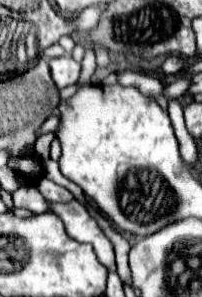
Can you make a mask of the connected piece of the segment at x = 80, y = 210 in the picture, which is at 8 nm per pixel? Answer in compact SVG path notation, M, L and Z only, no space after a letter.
M71 199L67 203L51 203L47 201L49 209L55 211L55 215L63 221L65 231L69 237L81 241L81 243L91 243L95 247L97 259L109 269L115 271L115 253L111 241L103 235L99 229L97 221L89 215L85 205L81 205L77 199Z

